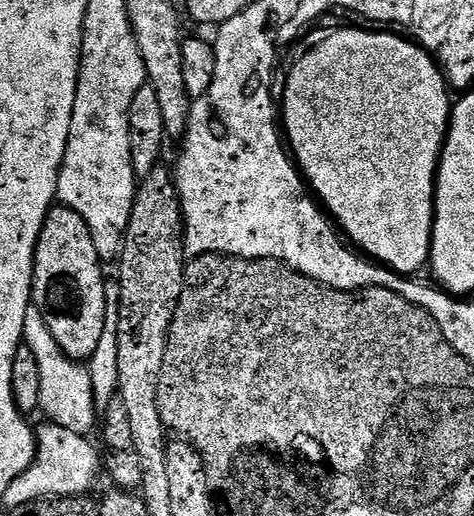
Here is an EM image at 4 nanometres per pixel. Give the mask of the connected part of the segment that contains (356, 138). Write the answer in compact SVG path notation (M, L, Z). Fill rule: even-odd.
M352 26L334 31L334 36L327 37L318 48L311 49L294 68L292 66L288 69L284 95L284 108L289 112L289 131L286 134L291 140L292 155L311 183L320 203L328 202L333 204L333 208L337 208L335 220L345 220L345 224L349 224L349 232L353 232L353 236L357 236L357 240L361 240L365 248L373 248L377 256L393 260L397 268L417 268L417 264L425 260L425 244L429 244L429 196L439 196L439 189L433 184L433 160L443 158L443 149L451 132L455 104L452 99L449 101L449 88L445 85L446 73L420 43L412 39L404 40L401 36L392 36L389 32L367 31L362 27Z

